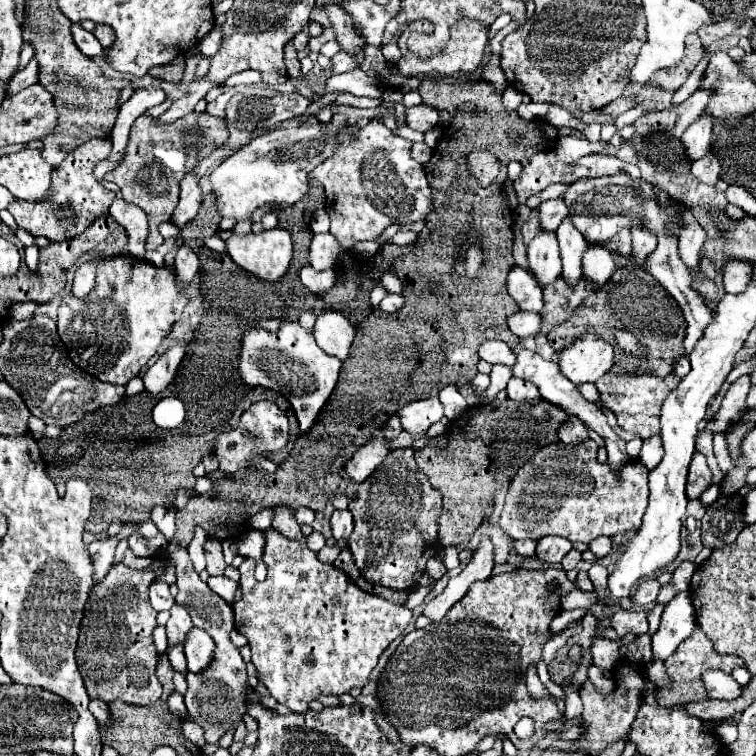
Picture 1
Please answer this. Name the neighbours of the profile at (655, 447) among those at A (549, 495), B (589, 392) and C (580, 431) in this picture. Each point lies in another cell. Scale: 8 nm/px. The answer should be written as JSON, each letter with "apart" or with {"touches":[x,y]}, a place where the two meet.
{"A":{"touches":[643,464]},"B":"apart","C":"apart"}

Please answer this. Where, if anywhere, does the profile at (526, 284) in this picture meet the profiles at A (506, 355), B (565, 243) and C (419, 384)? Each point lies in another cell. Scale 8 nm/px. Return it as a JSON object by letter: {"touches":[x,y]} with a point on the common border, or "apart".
{"A":"apart","B":"apart","C":{"touches":[508,291]}}

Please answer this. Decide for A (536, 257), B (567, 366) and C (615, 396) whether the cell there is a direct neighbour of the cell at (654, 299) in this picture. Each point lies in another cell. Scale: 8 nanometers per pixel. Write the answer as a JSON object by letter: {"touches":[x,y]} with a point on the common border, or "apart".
{"A":"apart","B":{"touches":[577,338]},"C":{"touches":[640,374]}}

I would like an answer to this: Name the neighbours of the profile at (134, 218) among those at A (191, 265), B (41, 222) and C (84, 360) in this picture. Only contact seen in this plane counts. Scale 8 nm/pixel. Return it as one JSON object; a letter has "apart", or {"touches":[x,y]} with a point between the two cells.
{"A":"apart","B":{"touches":[110,204]},"C":{"touches":[135,256]}}

